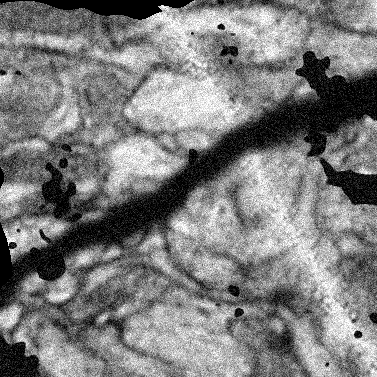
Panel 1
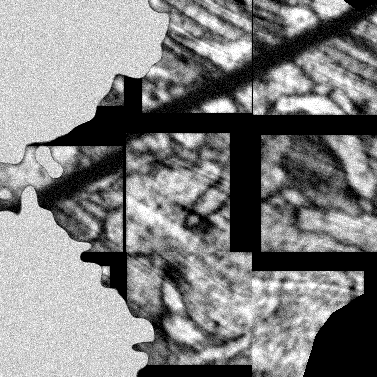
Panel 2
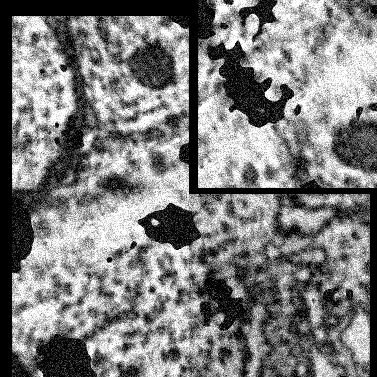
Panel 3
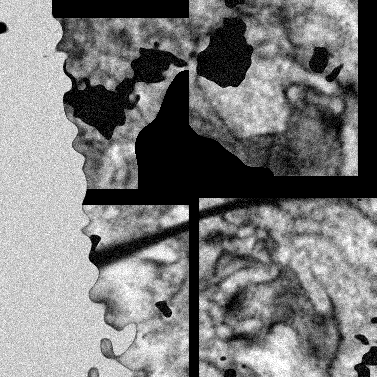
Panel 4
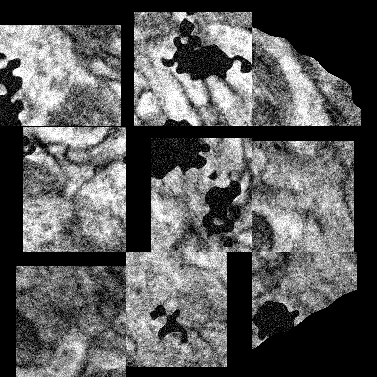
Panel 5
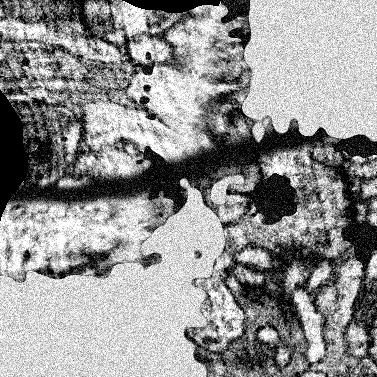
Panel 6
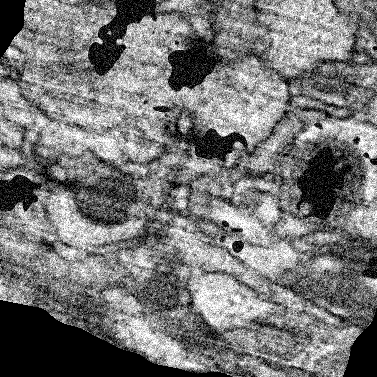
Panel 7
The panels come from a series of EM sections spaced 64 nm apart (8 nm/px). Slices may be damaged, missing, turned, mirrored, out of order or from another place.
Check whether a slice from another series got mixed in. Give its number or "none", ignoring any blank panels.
3

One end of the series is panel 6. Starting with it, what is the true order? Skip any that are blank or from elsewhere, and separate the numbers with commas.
6, 4, 1, 5, 7, 2

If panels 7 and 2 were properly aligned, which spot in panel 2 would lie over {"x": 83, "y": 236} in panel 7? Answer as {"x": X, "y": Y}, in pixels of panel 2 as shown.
{"x": 322, "y": 109}

